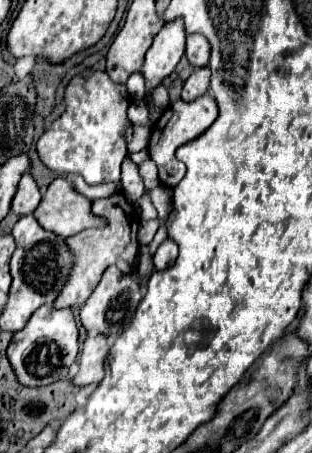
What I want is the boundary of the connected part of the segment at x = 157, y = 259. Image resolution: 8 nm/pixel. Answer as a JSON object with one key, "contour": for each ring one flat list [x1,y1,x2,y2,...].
{"contour":[[165,240,153,256,153,266,155,270,165,270,175,262,175,258,177,258,177,244,173,244,171,240]]}

